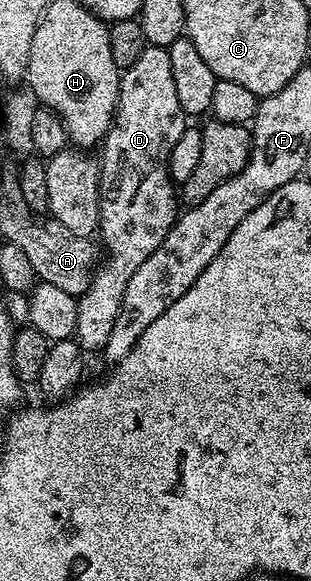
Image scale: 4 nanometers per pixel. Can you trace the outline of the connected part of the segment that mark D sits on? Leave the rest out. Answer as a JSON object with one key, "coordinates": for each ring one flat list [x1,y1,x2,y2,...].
{"coordinates":[[145,46,142,58,134,62,134,66,123,69,120,77,120,93,116,103,116,117,112,120,112,128,102,141,104,153,98,156,100,161,100,226,99,239,104,239,104,248,108,257,93,271,88,289,77,299,77,328,74,339,85,353,99,353,110,338,110,330,114,330,114,318,118,318,118,310,122,306,122,294,126,294,126,286,130,278,134,278,134,270,162,246,162,238,170,234,176,224,178,192,168,175,168,159,171,150,186,127,186,117,182,106,178,106,178,93,174,91,174,74,170,70,170,54,167,48]]}

